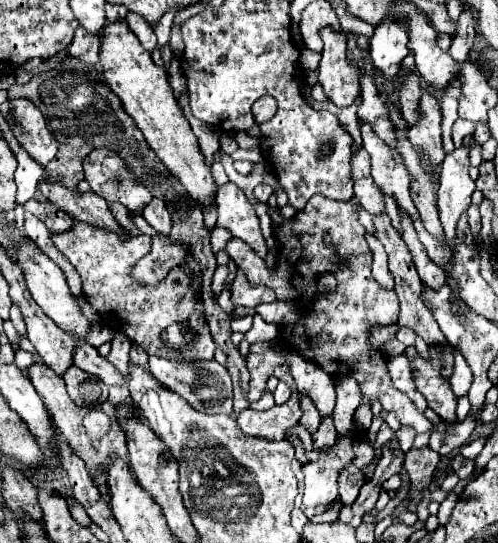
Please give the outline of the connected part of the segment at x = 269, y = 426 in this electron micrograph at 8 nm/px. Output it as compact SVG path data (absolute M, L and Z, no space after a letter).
M293 385L293 397L285 405L271 407L265 413L257 413L255 417L237 417L237 423L243 431L247 431L247 435L259 435L270 441L280 441L286 437L289 427L298 424L301 415L301 401Z

